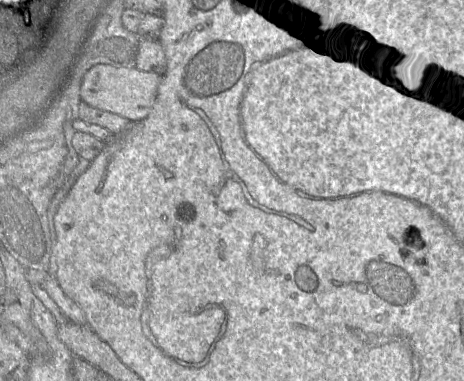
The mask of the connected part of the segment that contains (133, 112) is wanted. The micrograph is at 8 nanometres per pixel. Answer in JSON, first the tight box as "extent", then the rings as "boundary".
{"extent":[80,64,161,122],"boundary":[[[97,64],[84,75],[80,87],[81,100],[100,110],[117,114],[129,122],[145,119],[154,105],[161,76],[137,68]]]}

